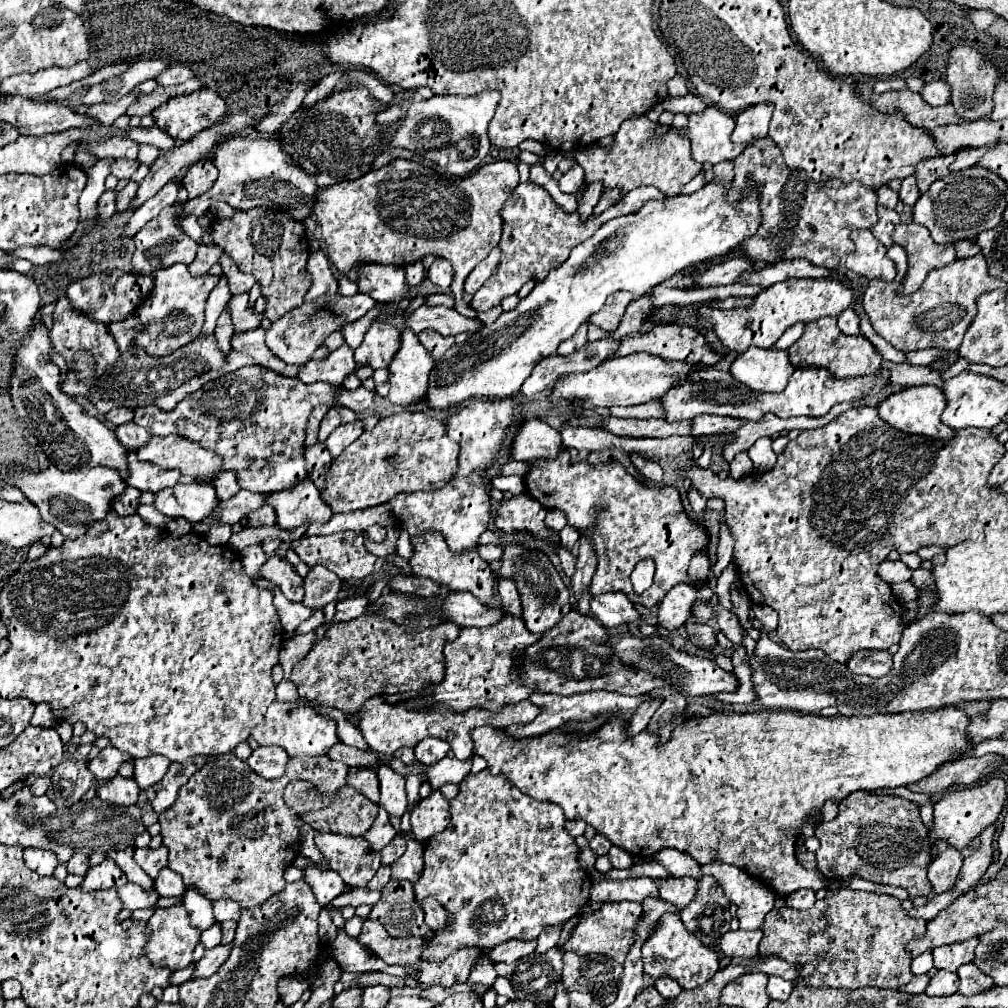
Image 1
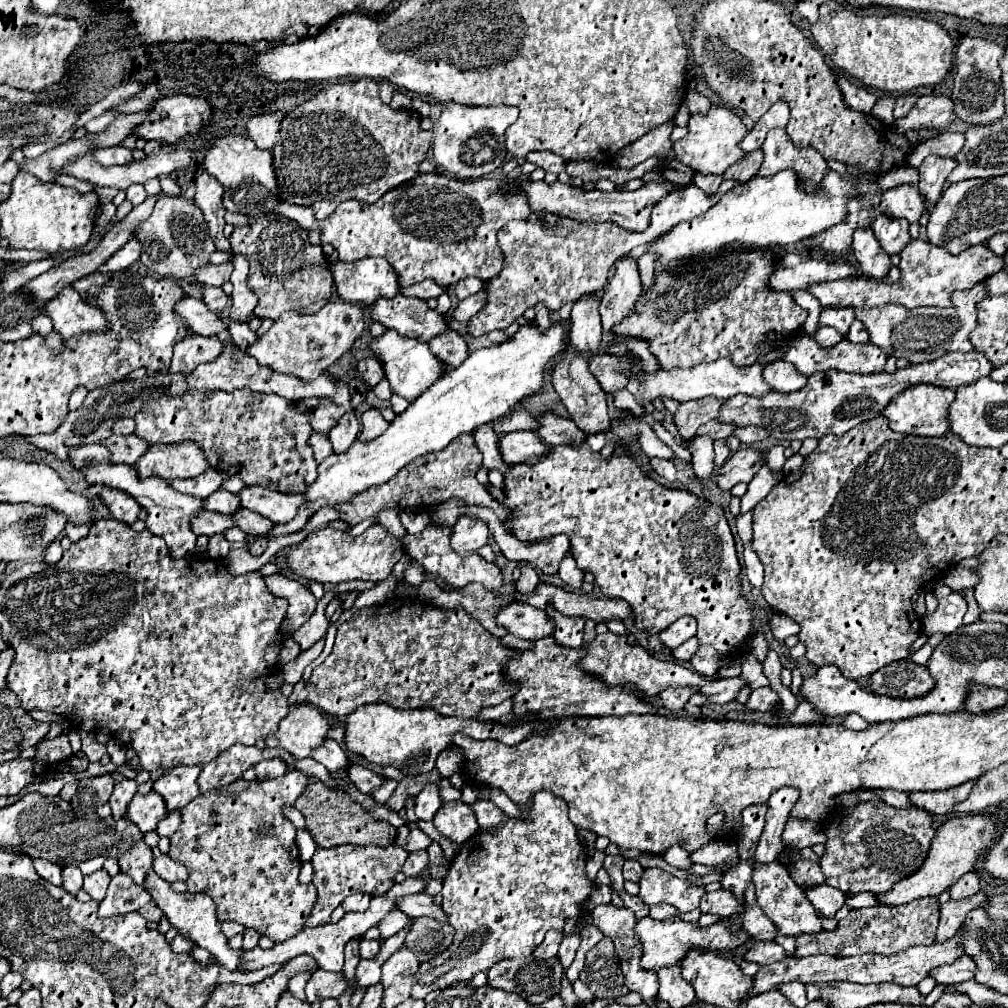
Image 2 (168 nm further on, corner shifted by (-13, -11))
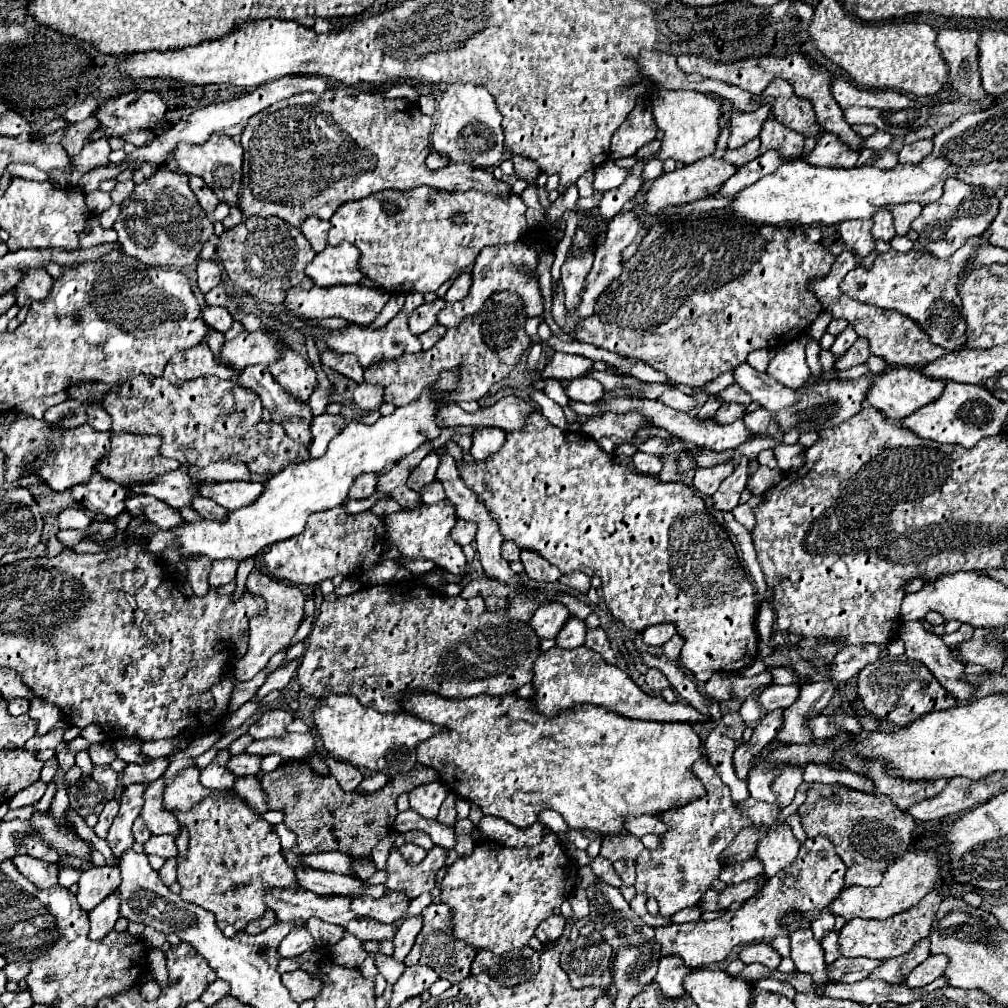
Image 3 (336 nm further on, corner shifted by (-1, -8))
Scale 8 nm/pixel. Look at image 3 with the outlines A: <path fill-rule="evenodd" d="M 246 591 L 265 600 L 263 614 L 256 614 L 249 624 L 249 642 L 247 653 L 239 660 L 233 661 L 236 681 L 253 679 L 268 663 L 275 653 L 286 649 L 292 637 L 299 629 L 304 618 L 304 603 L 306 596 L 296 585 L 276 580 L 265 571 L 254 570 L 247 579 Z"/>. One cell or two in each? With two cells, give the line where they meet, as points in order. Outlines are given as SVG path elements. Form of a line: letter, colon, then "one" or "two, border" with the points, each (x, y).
A: one

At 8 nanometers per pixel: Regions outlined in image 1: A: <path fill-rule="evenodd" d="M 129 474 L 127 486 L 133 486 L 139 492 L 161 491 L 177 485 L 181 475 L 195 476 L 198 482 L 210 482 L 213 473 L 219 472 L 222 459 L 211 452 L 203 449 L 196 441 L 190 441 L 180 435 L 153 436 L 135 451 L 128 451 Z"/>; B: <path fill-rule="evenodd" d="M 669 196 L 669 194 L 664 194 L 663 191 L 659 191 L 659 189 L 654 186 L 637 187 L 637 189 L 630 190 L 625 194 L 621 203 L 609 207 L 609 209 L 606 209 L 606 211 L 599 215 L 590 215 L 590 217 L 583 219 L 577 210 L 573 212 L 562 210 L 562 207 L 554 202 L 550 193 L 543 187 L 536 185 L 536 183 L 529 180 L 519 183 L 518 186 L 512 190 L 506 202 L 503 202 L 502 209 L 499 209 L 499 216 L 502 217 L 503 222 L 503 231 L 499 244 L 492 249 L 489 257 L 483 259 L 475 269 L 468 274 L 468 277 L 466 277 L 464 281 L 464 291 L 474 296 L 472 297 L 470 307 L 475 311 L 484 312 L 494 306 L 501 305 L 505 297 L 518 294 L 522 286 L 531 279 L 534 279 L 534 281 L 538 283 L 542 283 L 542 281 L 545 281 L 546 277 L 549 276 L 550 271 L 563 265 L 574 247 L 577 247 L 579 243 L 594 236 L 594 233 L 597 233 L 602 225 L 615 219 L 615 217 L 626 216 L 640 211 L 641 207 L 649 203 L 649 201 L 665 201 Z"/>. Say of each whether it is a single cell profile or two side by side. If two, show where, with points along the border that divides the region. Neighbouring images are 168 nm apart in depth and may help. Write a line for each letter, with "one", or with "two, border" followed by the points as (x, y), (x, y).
A: two, border (136, 452), (135, 454), (139, 460), (148, 461), (162, 468), (176, 468), (181, 474)
B: two, border (497, 246), (497, 263), (489, 276), (473, 294)

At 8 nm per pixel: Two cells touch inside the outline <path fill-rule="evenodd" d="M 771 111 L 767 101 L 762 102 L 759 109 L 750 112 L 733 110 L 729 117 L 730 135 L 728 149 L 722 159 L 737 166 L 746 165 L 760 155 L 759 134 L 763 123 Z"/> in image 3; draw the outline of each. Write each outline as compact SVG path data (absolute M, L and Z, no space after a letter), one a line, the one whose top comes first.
M767 101L762 102L759 109L750 112L733 110L729 117L730 135L727 142L728 149L738 149L760 134L763 123L771 111Z
M759 136L755 137L748 143L744 143L738 149L726 149L722 159L737 166L746 165L750 161L754 161L760 155L760 140Z

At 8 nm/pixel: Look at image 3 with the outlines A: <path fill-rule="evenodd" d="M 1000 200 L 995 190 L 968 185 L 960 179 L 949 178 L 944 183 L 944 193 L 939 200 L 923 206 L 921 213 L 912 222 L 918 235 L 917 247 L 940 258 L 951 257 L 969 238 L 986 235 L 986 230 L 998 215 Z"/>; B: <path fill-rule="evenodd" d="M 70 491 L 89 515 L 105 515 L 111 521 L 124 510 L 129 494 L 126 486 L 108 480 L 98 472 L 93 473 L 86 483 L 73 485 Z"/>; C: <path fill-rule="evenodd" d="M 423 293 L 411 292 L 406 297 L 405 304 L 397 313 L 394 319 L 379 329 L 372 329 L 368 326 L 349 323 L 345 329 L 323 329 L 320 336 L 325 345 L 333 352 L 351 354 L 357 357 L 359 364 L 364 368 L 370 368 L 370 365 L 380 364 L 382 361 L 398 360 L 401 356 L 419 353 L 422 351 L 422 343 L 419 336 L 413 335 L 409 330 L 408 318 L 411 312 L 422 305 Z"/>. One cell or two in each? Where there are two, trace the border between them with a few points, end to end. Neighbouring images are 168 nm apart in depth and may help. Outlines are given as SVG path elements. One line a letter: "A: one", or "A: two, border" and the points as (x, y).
A: one
B: one
C: one

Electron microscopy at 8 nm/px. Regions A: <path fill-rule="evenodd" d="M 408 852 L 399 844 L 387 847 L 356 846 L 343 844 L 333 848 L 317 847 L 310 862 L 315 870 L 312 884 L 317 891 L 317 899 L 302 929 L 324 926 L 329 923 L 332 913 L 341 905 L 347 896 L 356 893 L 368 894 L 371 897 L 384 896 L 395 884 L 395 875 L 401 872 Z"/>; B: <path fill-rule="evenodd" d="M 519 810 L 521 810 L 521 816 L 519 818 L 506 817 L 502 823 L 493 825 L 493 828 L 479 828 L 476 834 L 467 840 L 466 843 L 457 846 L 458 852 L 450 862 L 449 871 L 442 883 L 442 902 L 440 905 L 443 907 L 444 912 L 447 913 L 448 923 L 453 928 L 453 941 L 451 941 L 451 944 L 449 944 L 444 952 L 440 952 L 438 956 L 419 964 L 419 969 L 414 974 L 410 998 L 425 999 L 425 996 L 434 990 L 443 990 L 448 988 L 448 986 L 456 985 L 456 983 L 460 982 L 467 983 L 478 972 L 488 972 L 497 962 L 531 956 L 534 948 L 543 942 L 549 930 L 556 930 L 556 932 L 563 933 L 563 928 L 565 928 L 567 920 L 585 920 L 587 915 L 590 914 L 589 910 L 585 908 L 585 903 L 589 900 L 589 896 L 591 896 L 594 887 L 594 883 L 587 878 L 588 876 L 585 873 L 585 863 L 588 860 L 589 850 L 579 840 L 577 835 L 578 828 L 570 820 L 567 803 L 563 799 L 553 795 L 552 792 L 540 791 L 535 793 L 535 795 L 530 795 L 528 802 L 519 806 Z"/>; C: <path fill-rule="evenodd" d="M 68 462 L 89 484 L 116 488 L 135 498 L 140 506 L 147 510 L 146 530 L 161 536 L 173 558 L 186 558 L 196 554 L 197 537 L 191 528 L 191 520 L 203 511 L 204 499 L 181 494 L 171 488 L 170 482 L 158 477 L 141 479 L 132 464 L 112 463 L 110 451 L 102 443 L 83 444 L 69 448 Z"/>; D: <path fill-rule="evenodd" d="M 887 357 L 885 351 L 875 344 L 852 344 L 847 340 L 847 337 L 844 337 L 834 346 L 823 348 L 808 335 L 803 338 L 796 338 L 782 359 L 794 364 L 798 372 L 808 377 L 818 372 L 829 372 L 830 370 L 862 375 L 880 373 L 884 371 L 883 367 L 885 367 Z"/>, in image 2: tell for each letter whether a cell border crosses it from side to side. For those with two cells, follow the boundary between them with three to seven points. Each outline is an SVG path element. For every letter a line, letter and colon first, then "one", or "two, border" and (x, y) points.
A: one
B: one
C: one
D: one

